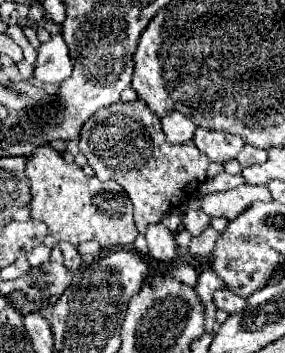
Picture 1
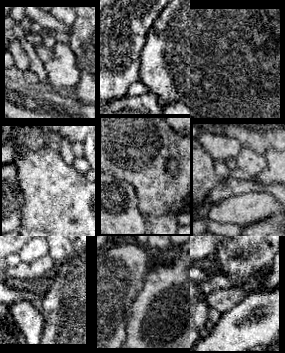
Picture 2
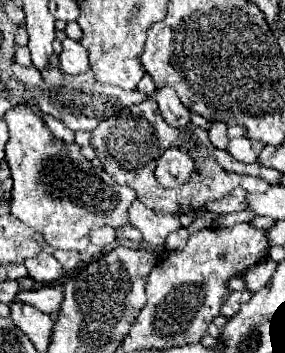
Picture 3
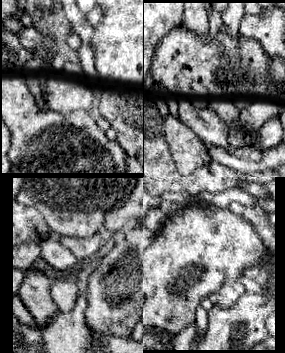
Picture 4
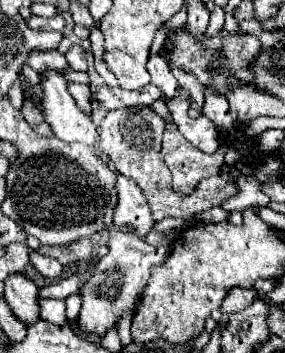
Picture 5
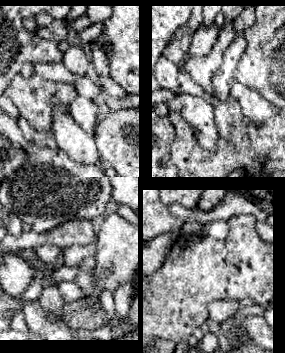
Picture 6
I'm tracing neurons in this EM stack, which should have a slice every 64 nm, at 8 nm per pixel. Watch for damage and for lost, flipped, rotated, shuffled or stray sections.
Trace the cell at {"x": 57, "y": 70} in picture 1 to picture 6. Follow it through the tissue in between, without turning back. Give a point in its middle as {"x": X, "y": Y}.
{"x": 75, "y": 60}

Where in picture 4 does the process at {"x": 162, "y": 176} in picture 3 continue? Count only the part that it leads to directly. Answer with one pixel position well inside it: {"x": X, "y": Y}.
{"x": 188, "y": 151}

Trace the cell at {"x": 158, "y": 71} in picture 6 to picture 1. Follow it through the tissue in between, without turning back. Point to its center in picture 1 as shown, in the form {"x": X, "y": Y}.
{"x": 179, "y": 130}

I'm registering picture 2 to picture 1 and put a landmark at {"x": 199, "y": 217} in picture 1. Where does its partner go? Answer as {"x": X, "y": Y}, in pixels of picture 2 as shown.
{"x": 201, "y": 223}

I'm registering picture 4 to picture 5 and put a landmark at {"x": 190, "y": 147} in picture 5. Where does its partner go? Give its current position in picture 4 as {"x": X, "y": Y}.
{"x": 193, "y": 134}

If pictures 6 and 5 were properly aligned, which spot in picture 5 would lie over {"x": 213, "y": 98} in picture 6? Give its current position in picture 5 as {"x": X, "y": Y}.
{"x": 204, "y": 93}

